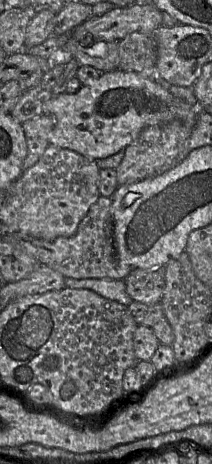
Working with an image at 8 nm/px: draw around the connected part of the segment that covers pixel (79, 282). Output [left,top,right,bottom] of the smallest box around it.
[65,278,133,306]

